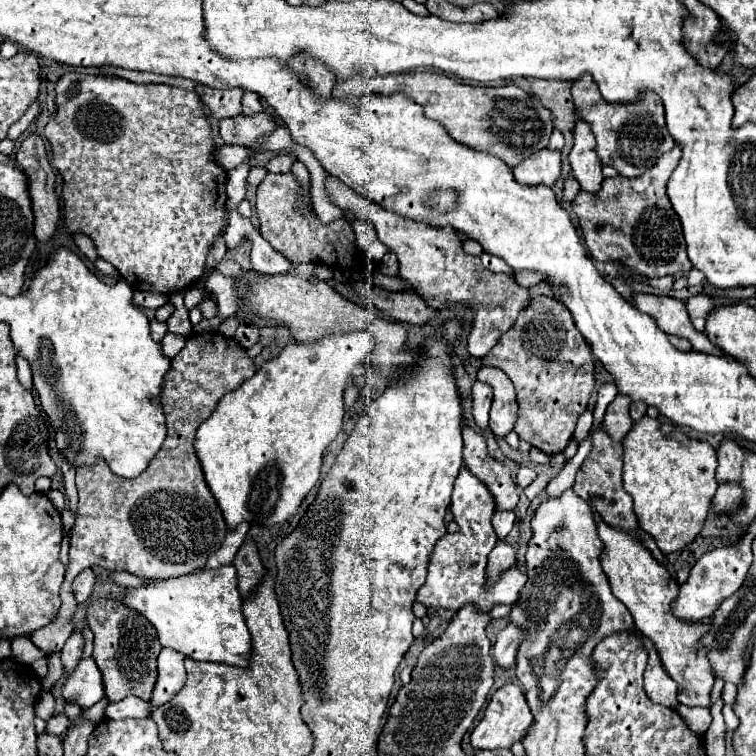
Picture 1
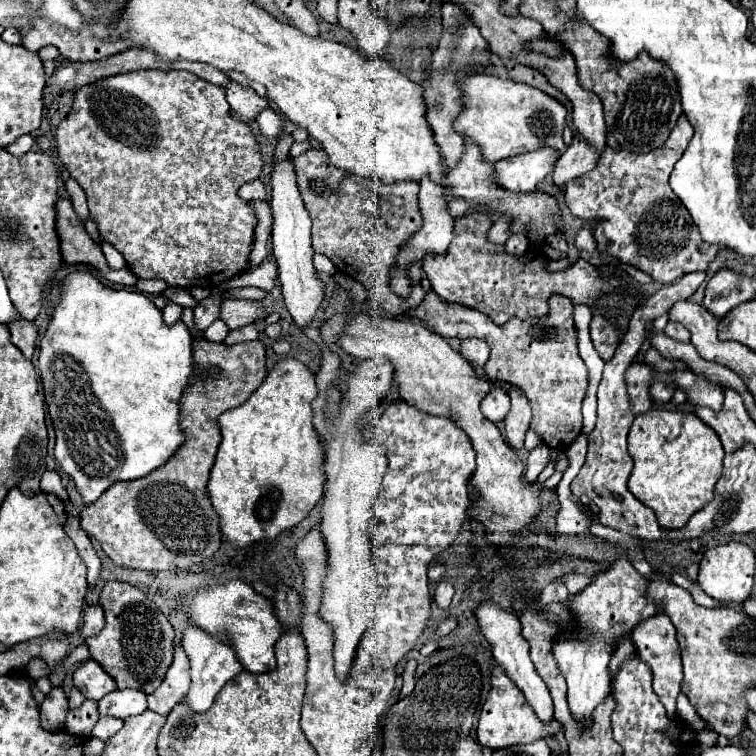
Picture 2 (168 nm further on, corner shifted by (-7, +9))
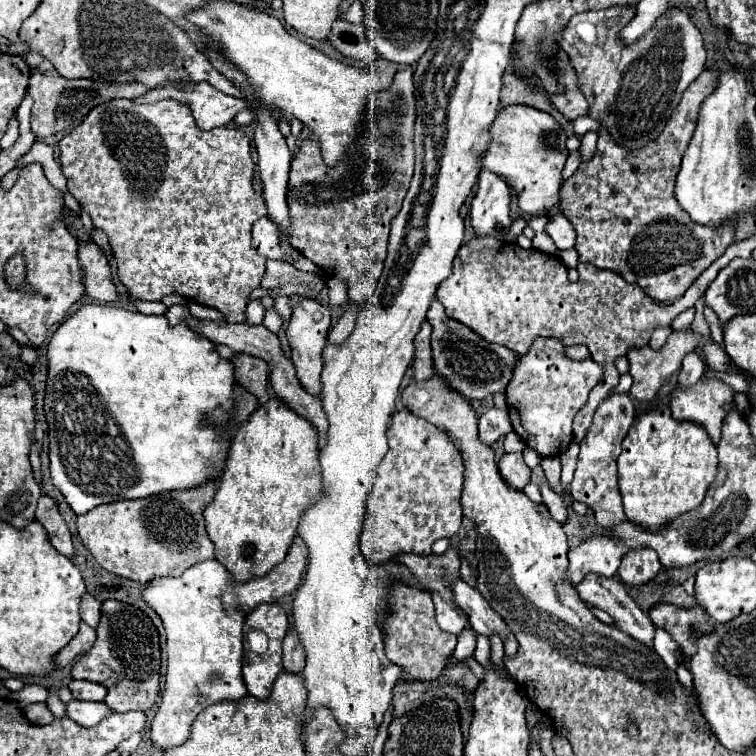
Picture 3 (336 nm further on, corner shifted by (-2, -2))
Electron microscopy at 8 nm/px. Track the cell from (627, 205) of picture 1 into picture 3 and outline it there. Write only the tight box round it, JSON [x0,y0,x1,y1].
[560,69,734,303]

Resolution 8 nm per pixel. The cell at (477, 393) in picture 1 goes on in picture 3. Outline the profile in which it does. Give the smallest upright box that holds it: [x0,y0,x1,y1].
[478,409,512,445]

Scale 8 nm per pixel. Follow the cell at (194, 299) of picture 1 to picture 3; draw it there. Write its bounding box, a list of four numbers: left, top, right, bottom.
[262,261,326,297]

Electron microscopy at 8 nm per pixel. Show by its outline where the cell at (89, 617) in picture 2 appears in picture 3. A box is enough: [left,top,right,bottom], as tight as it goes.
[80,593,100,627]

